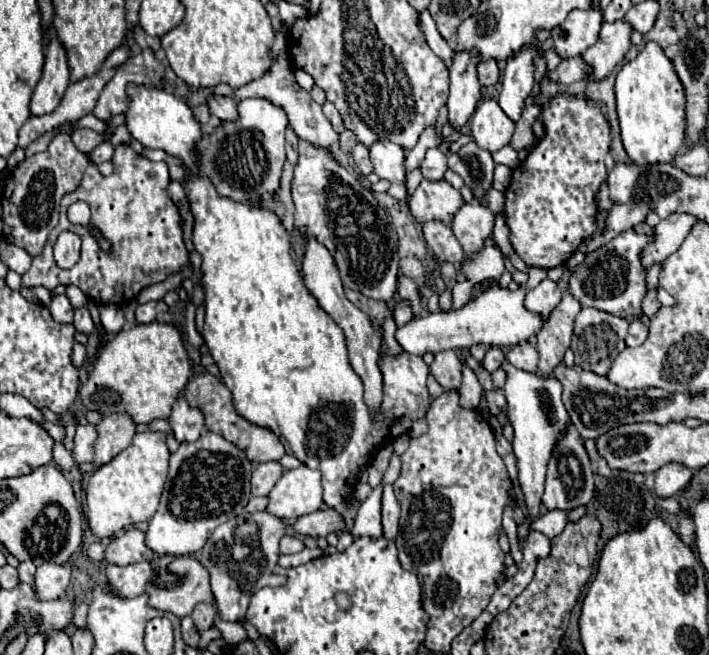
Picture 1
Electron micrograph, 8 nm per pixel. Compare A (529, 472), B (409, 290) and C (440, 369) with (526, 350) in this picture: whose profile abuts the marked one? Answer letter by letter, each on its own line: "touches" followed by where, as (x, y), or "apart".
A: touches (518, 368)
B: apart
C: apart

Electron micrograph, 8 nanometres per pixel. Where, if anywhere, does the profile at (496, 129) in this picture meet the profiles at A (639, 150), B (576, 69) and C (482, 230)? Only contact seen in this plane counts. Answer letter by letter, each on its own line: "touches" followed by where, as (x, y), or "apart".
A: apart
B: apart
C: apart

